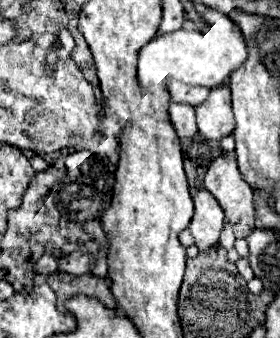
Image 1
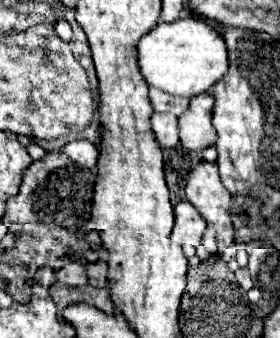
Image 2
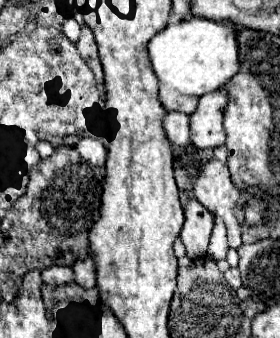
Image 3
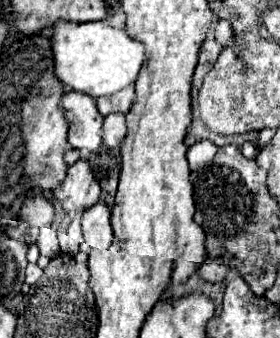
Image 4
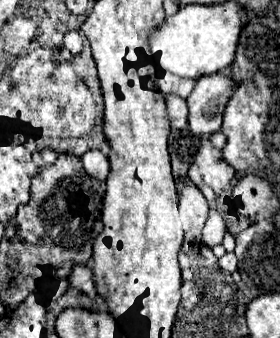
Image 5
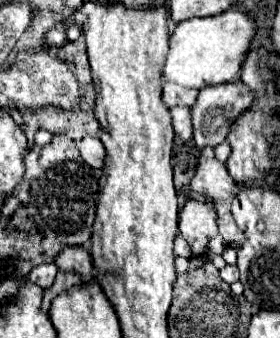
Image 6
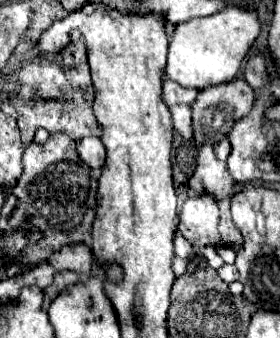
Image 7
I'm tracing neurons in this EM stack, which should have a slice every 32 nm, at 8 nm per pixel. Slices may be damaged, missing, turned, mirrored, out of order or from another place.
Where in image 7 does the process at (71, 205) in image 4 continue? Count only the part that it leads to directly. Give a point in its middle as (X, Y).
(212, 176)

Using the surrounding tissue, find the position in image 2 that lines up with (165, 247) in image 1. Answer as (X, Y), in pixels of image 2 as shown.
(166, 258)

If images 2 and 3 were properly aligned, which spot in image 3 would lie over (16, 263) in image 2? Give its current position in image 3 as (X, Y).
(6, 263)

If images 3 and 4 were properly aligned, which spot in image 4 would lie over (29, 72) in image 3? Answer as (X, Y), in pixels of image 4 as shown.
(264, 75)

